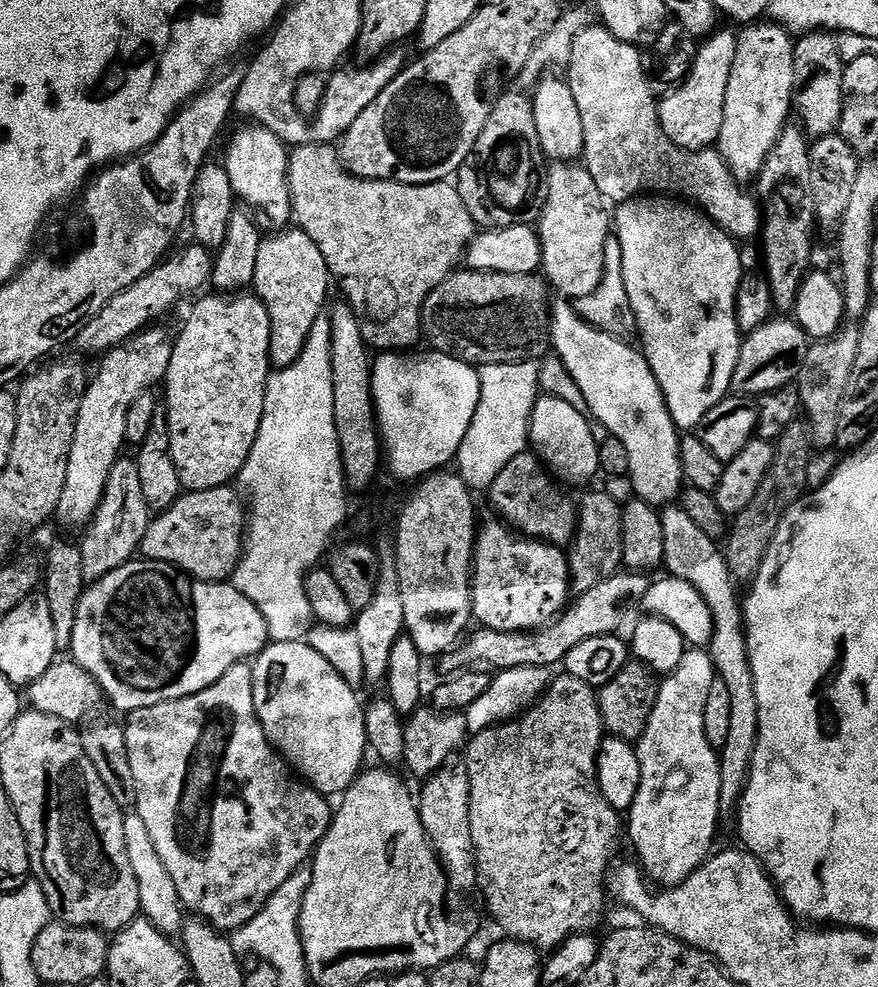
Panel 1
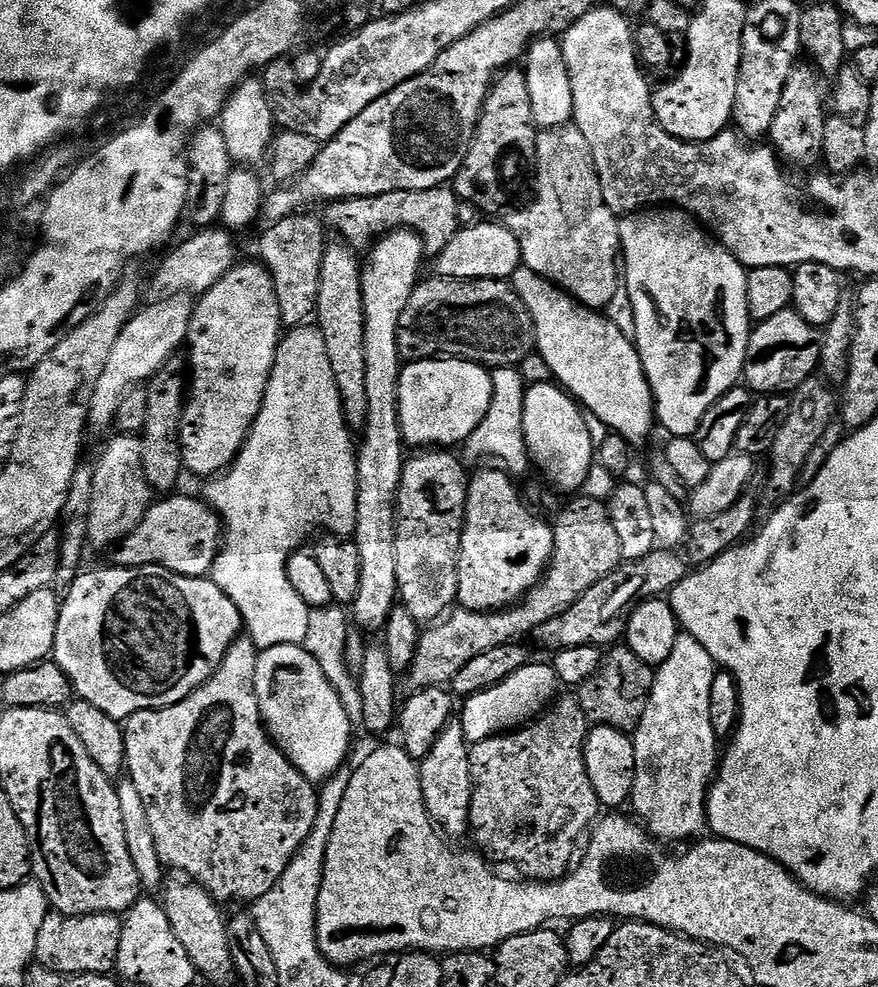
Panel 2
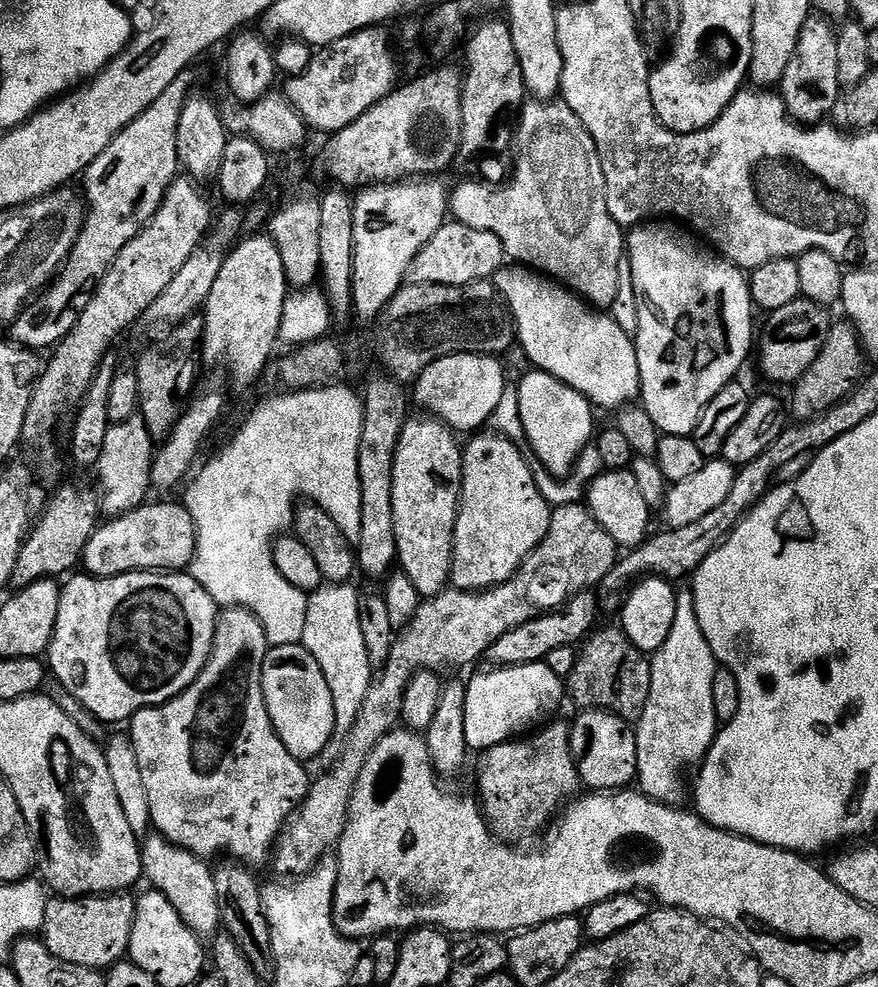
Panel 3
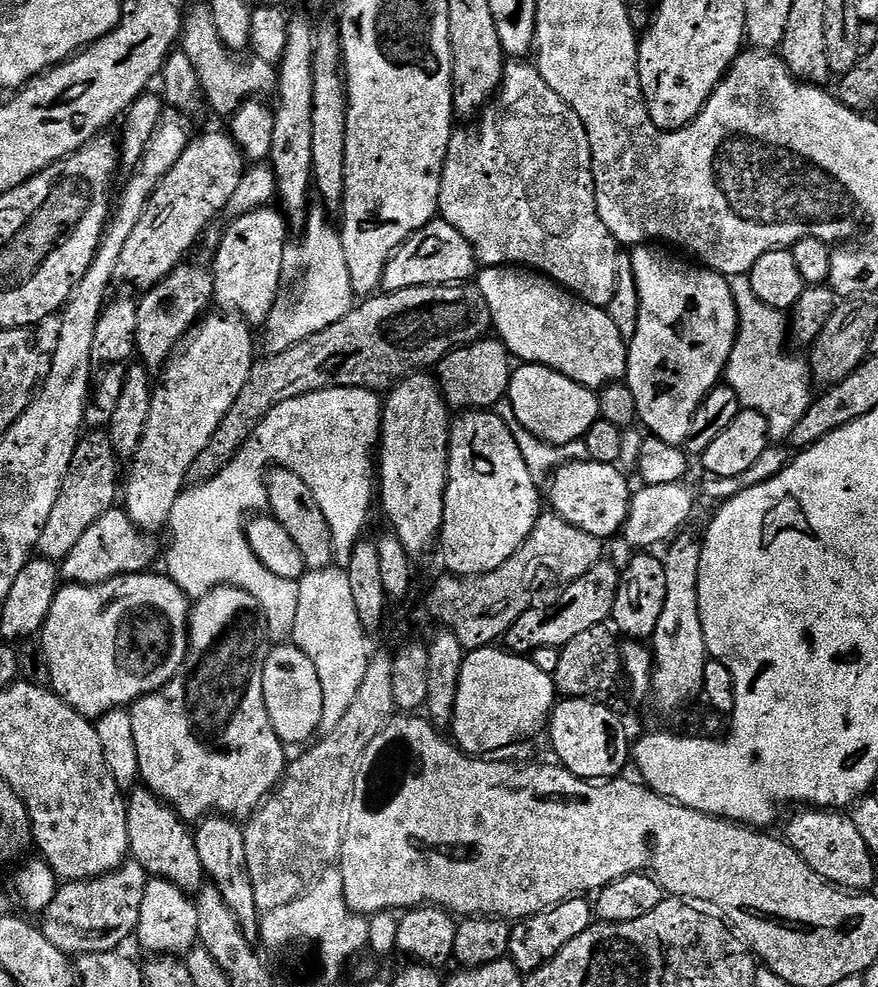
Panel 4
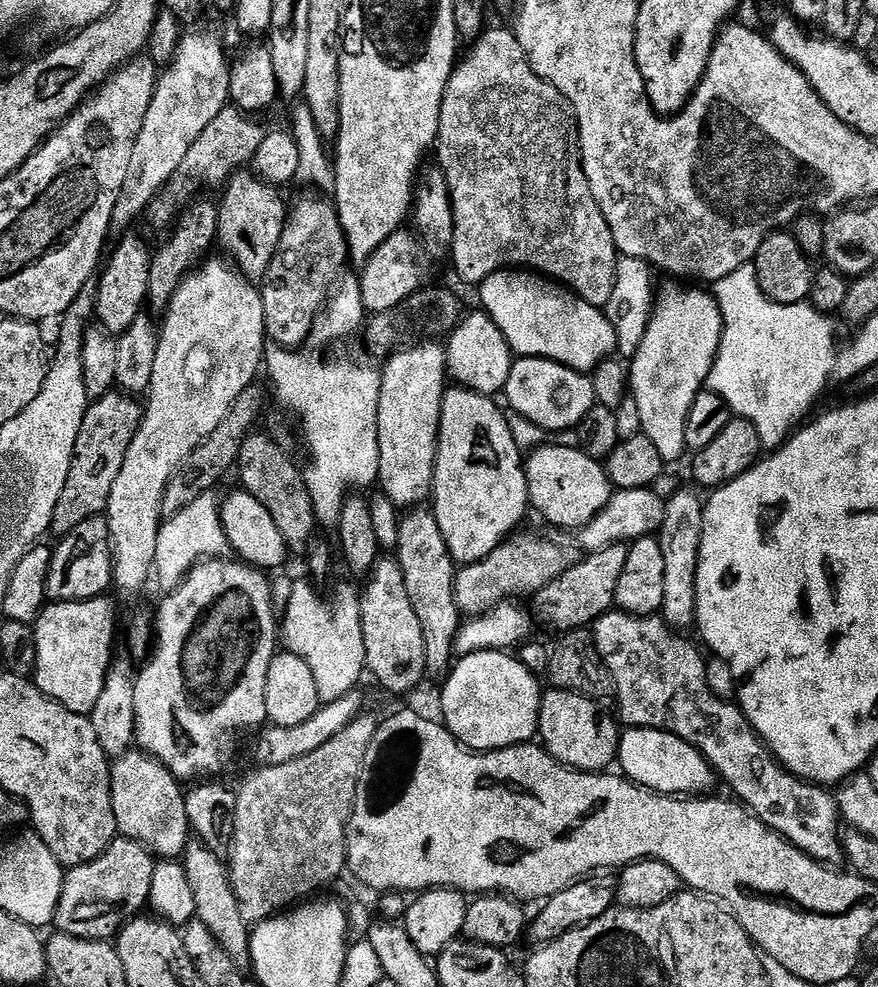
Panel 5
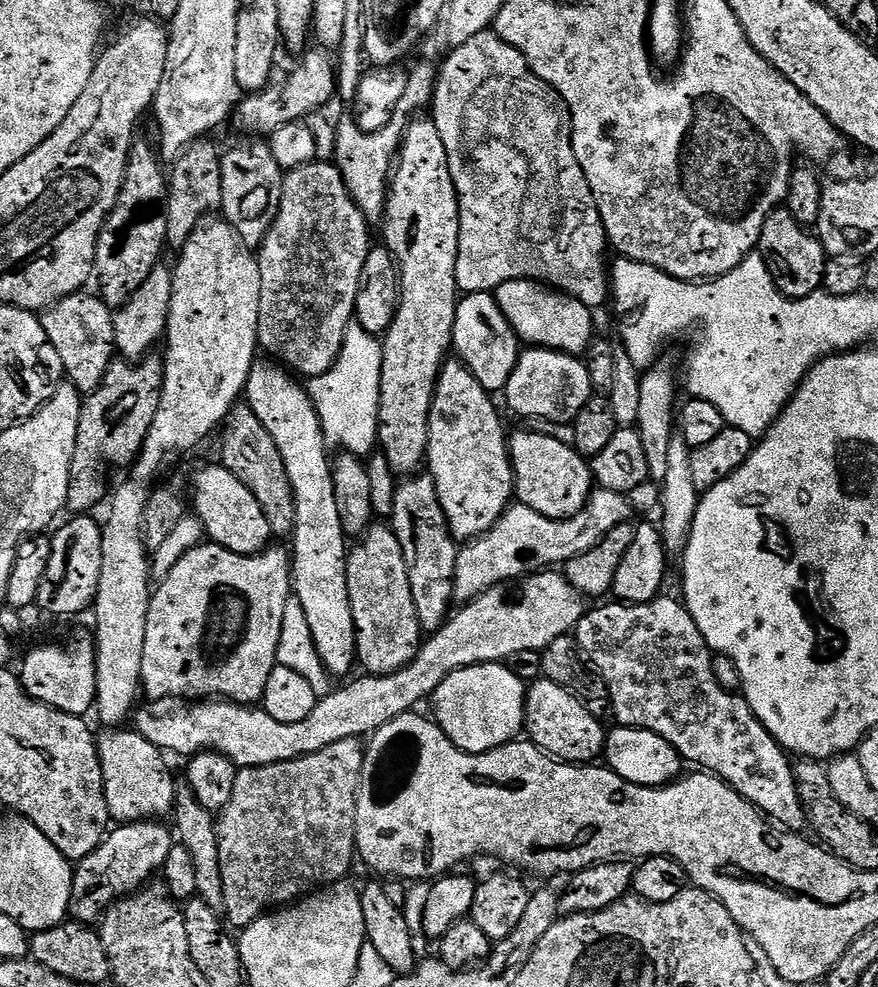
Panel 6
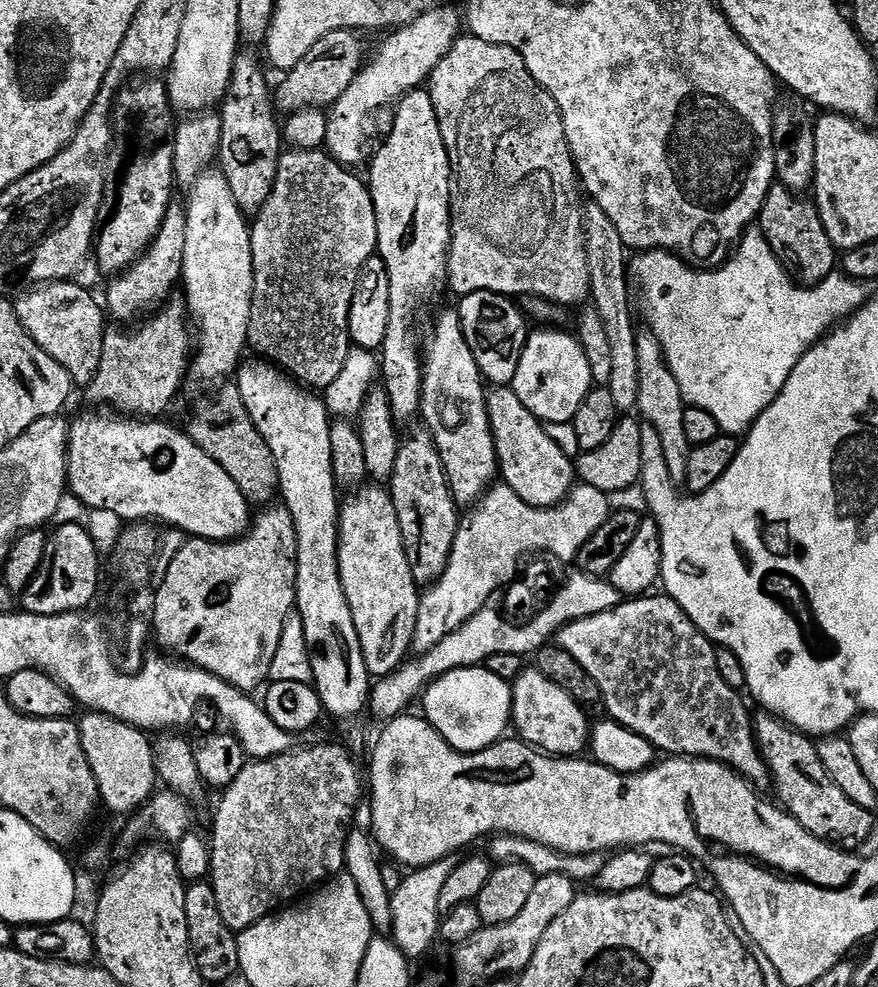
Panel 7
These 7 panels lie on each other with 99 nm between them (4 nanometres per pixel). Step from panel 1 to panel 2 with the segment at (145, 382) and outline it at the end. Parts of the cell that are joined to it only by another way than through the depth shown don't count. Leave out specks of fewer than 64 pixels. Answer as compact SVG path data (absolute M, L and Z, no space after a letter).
M169 296L167 298L157 299L156 304L149 308L141 307L135 315L131 316L122 330L118 334L118 339L114 341L114 346L110 346L110 354L106 357L106 366L102 366L102 374L94 386L94 392L88 402L88 421L87 427L92 428L109 428L113 427L118 410L118 402L131 388L143 385L152 379L161 368L169 363L168 358L175 354L176 351L183 349L188 337L188 326L192 317L194 307L193 301L188 296Z

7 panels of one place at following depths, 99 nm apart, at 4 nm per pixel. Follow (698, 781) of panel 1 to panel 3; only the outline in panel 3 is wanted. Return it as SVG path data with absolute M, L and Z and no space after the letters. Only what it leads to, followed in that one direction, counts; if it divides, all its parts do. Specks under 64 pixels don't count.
M677 591L674 622L651 662L650 698L634 724L638 746L636 780L639 791L651 800L680 806L685 803L684 771L691 764L696 766L703 761L718 731L714 710L714 674L718 661L710 650L710 642L706 642L706 634L702 634L691 591Z

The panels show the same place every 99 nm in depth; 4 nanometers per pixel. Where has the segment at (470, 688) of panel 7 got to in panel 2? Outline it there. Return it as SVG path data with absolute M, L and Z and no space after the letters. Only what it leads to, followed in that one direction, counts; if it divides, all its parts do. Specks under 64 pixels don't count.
M529 662L525 668L519 668L517 672L510 674L510 678L467 697L458 719L464 727L469 745L488 740L491 736L507 734L537 719L553 703L557 695L556 688L558 689L556 669L551 663Z

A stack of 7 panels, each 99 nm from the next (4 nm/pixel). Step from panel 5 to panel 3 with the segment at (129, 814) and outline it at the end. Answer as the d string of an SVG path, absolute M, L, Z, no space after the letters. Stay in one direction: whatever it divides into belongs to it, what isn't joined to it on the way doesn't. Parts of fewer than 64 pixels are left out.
M148 834L143 837L140 846L140 857L144 867L143 879L149 880L157 892L166 894L170 906L178 910L182 922L193 934L201 938L212 938L221 931L218 894L214 887L214 871L207 868L205 861L185 848L171 844L166 837L159 834Z

